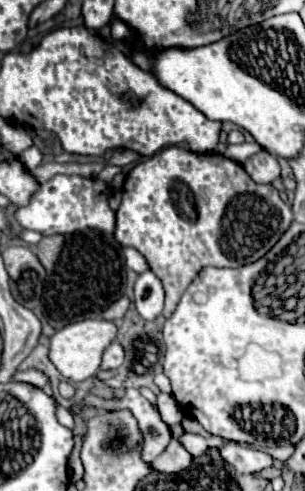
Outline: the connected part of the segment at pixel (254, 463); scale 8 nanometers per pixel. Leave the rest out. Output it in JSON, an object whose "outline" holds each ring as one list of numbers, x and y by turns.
{"outline":[[234,441,224,445,224,449,220,449,220,455,228,465,232,465,236,469,236,473,258,473,266,467,272,467,272,463,274,463,274,459,270,455,256,451,256,449,240,447]]}

